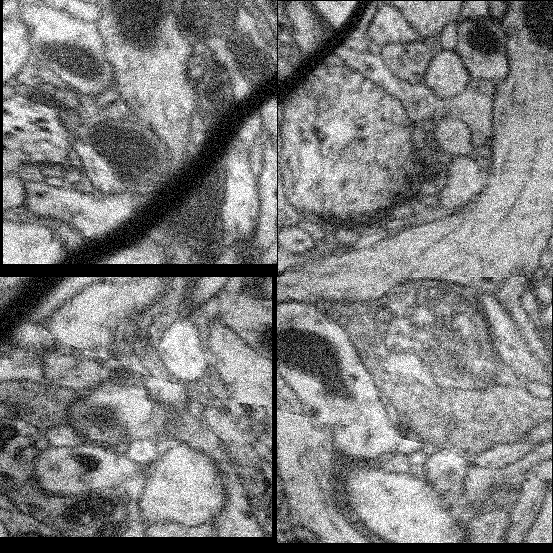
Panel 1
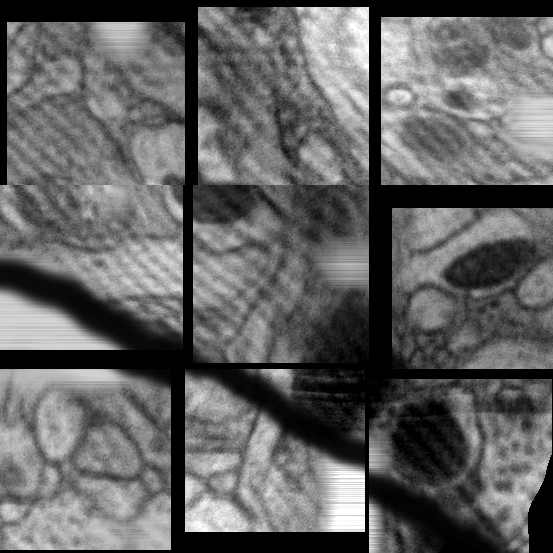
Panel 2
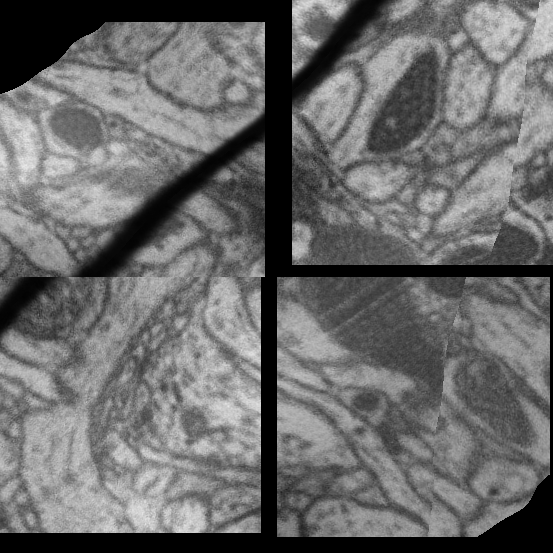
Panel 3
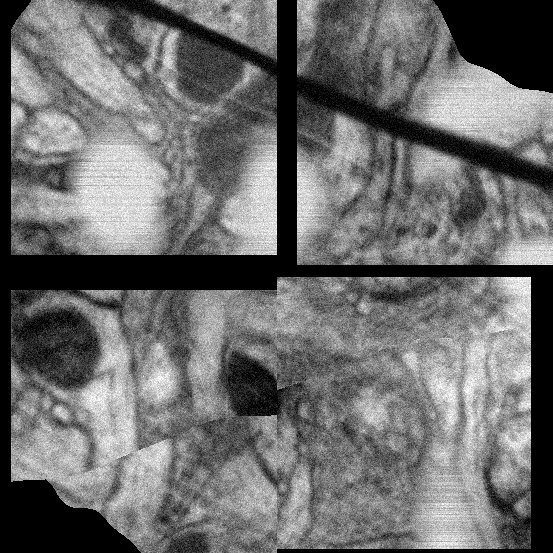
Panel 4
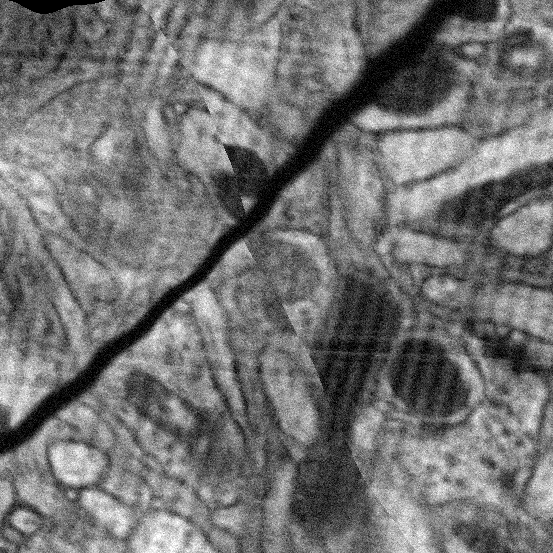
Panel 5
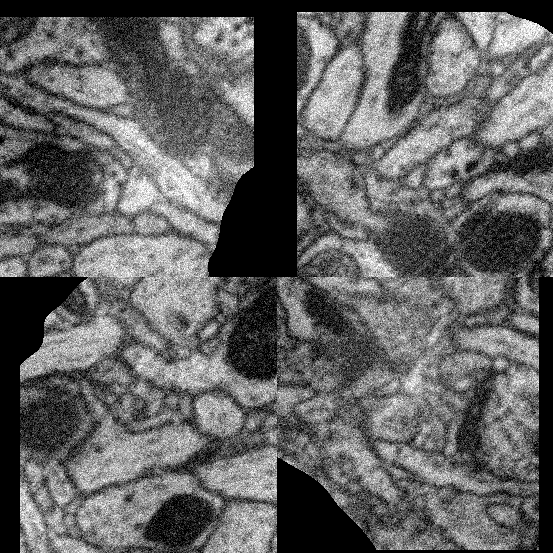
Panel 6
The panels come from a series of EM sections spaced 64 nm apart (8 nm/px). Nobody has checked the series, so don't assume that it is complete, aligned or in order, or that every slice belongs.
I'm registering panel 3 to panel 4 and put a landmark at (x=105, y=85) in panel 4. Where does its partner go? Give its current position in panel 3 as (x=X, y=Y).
(x=503, y=181)

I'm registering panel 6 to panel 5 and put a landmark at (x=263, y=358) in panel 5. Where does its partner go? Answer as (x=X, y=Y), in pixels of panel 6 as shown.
(x=24, y=75)

